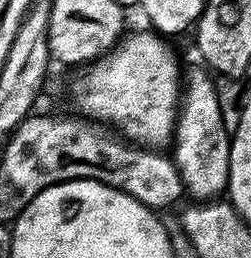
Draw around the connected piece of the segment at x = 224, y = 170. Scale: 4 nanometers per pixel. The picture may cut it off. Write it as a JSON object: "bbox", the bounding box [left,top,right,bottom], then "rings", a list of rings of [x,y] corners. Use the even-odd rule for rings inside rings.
{"bbox":[174,68,232,202],"rings":[[[200,68],[194,69],[189,76],[187,73],[182,80],[182,103],[174,133],[174,159],[187,199],[190,198],[192,202],[212,202],[223,197],[228,190],[232,137],[226,126],[222,126],[222,109],[218,107],[213,73]]]}

